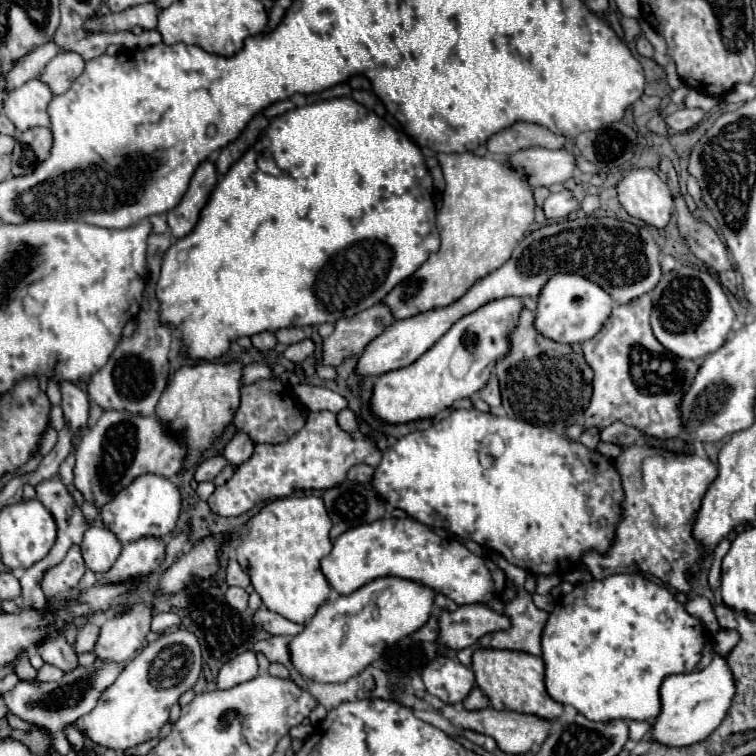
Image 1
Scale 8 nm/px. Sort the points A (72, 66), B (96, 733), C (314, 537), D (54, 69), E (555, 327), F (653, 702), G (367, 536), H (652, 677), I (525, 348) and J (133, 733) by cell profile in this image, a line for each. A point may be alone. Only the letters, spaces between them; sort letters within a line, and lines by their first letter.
A D
B J
C
E
F H
G
I

